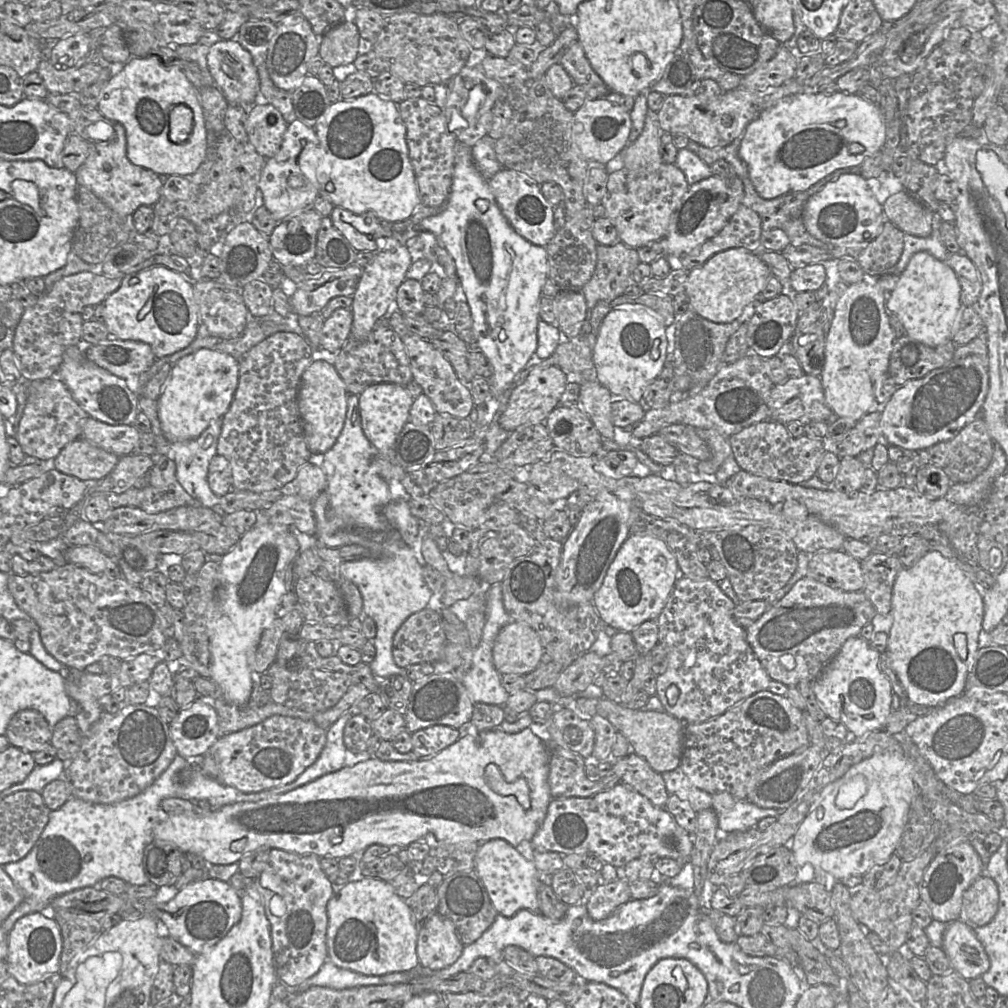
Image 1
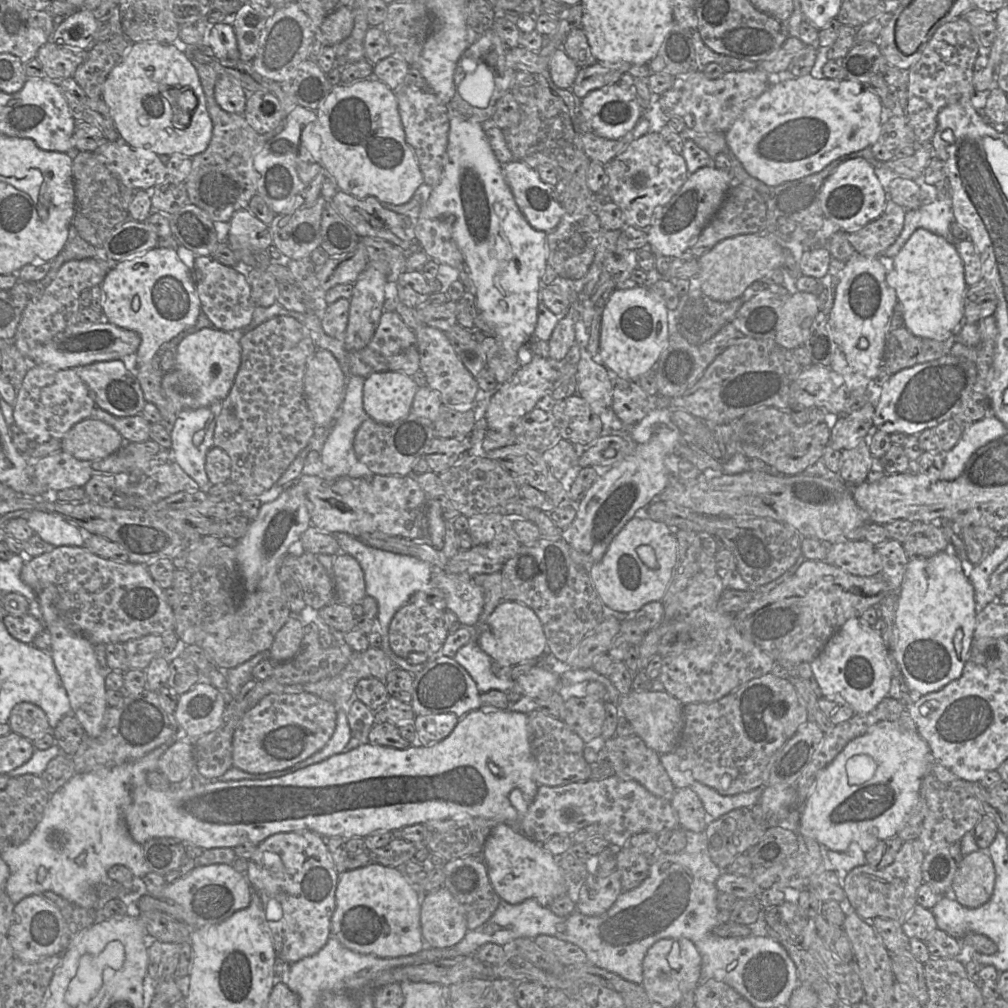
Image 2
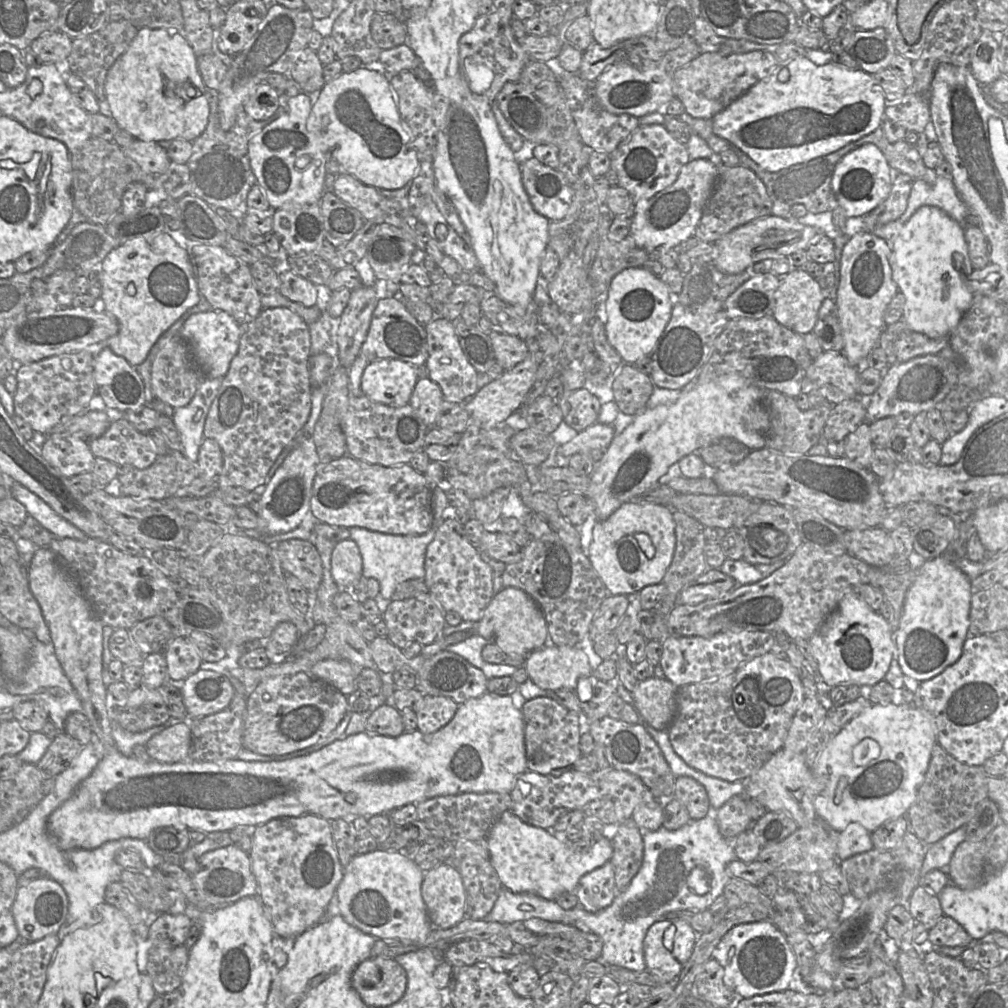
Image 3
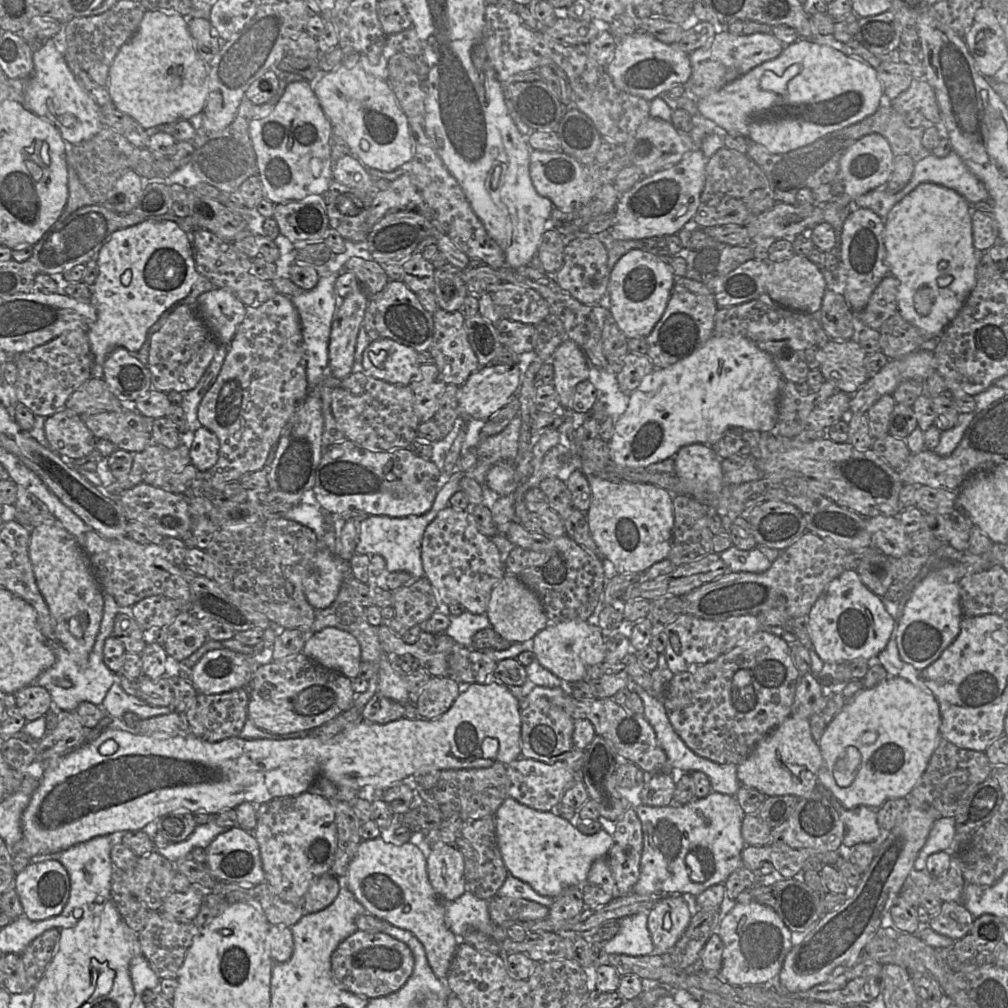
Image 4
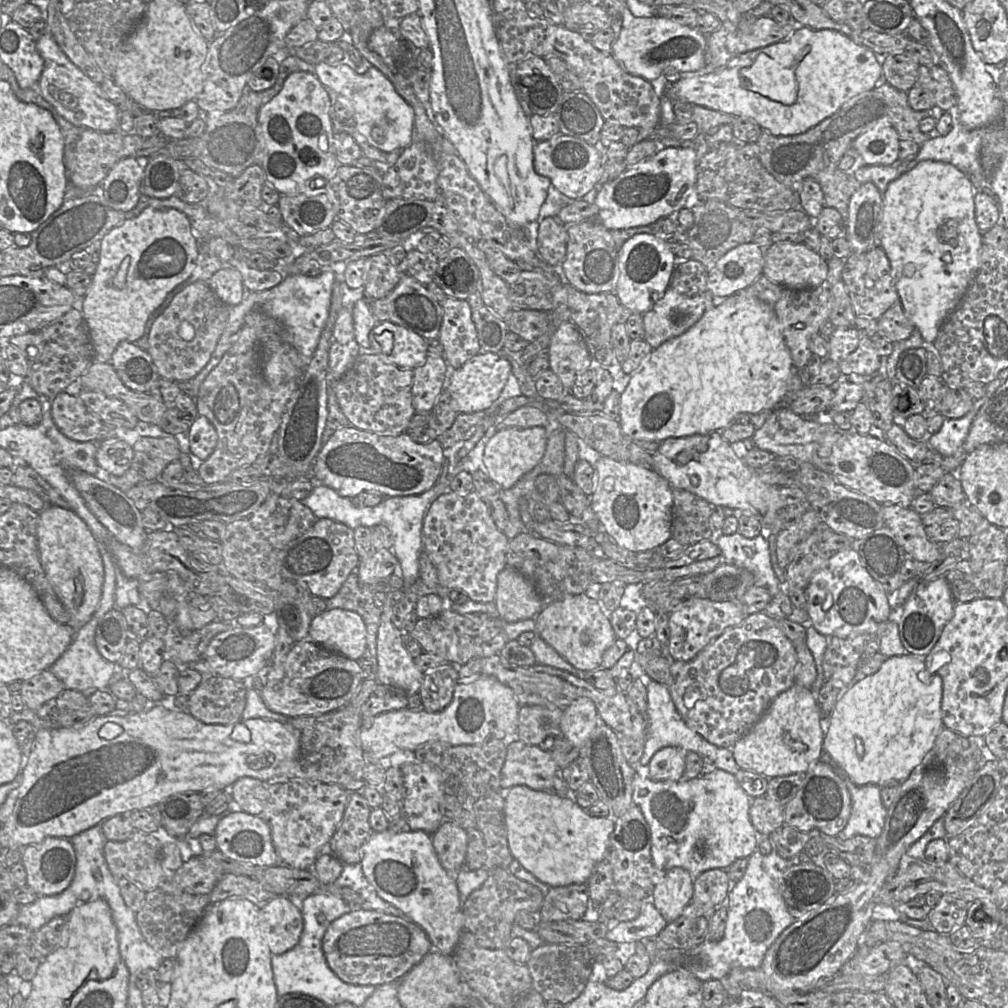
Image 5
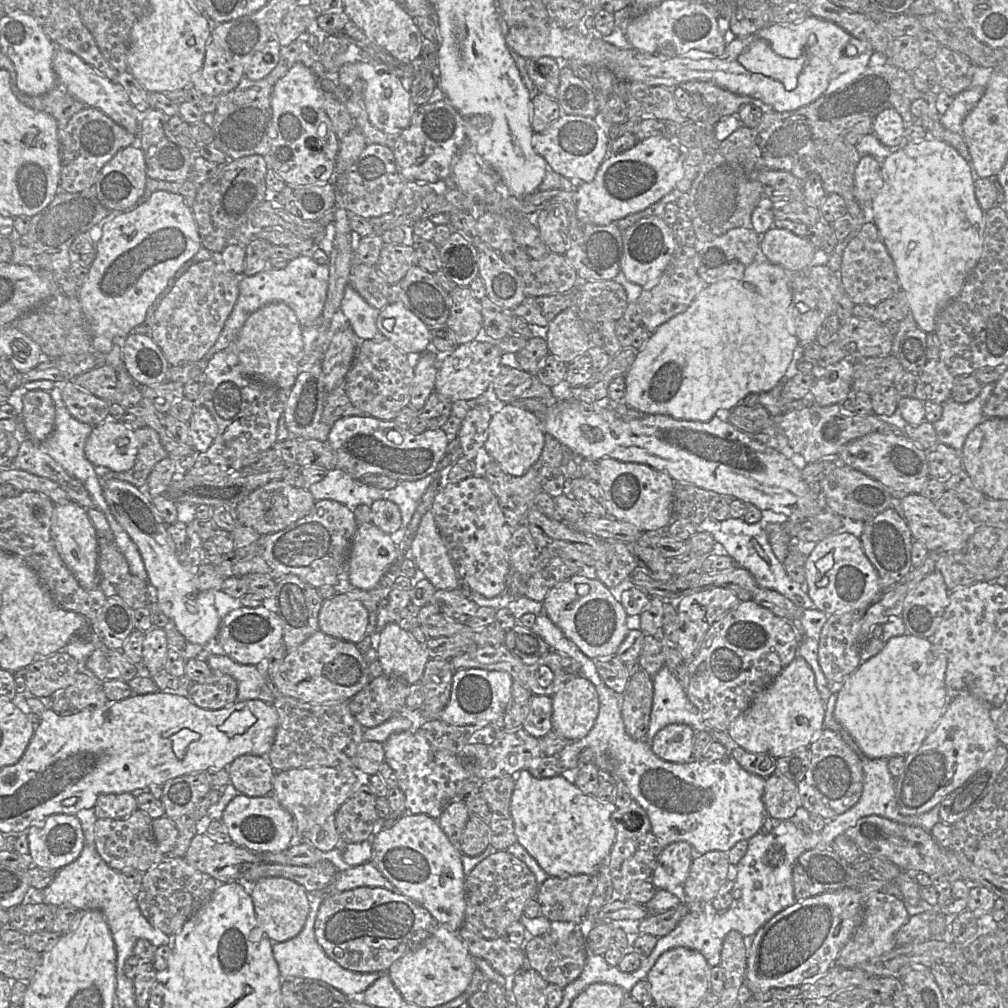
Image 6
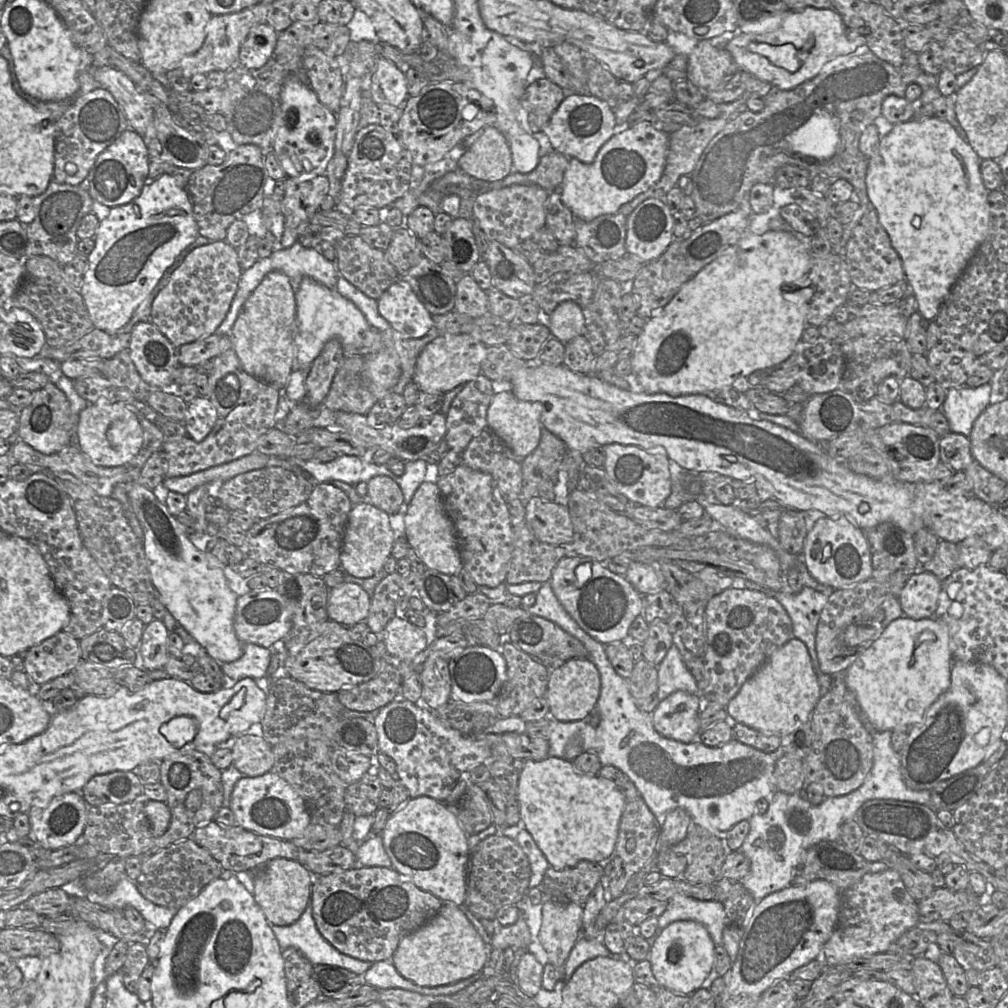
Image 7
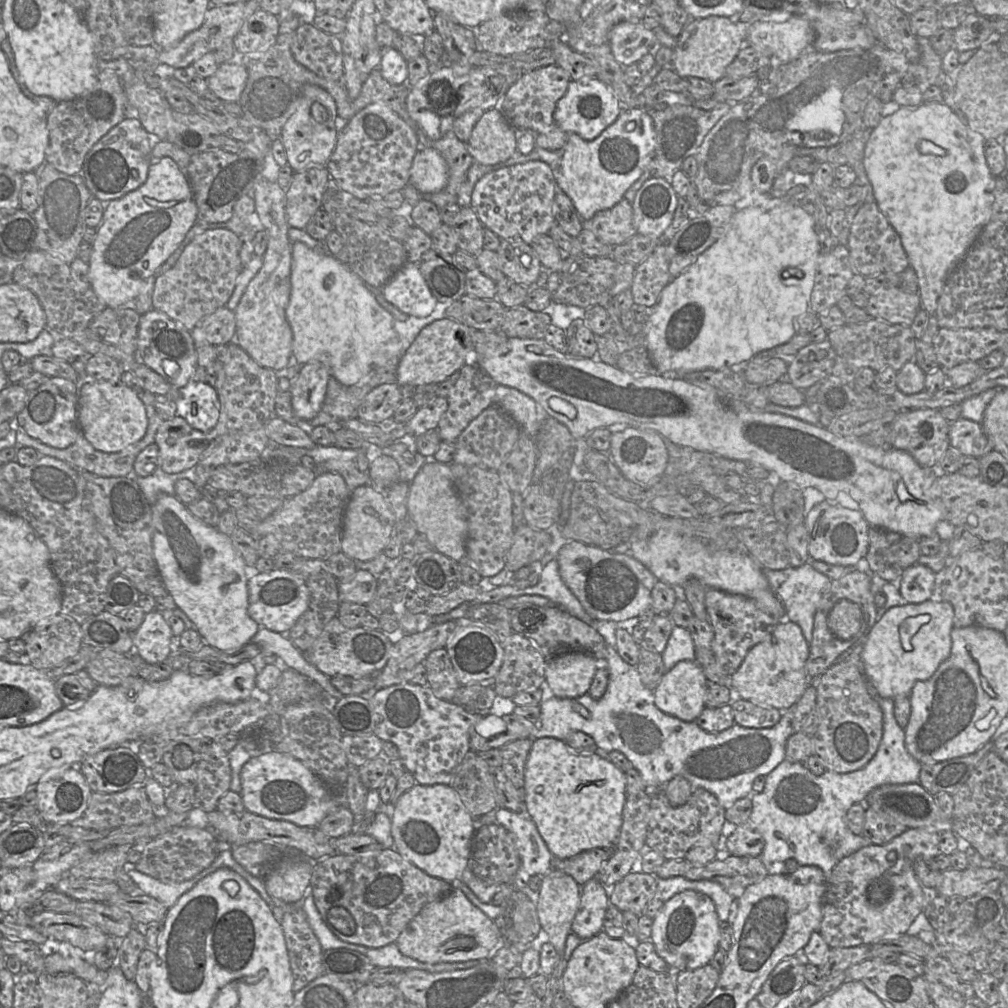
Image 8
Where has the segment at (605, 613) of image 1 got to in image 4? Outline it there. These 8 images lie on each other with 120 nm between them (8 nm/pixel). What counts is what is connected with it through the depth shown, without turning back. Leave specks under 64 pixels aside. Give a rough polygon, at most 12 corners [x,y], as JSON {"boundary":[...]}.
{"boundary":[[587,475],[603,560],[643,573],[668,558],[672,494]]}

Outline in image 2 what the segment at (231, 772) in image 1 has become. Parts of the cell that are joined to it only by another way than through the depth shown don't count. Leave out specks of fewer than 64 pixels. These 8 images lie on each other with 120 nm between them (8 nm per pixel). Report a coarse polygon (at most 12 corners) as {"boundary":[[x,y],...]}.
{"boundary":[[307,691],[266,694],[234,732],[233,766],[294,766],[338,711]]}

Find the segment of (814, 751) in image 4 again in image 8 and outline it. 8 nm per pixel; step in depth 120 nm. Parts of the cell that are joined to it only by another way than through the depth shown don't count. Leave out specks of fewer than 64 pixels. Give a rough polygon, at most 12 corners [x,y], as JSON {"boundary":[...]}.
{"boundary":[[783,620],[749,650],[731,698],[783,712],[811,683],[809,644]]}

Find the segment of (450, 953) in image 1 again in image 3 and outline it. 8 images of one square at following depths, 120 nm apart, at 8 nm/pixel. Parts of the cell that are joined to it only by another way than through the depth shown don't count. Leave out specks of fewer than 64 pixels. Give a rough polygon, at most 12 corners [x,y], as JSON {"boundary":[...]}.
{"boundary":[[445,862],[424,874],[423,901],[434,928],[466,917],[458,870]]}

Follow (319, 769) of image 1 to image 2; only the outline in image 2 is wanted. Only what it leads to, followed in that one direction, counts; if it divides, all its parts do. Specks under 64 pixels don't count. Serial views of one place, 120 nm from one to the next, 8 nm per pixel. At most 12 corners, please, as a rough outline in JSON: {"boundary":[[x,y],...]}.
{"boundary":[[345,709],[321,750],[288,769],[255,776],[279,777],[342,753],[351,738]]}

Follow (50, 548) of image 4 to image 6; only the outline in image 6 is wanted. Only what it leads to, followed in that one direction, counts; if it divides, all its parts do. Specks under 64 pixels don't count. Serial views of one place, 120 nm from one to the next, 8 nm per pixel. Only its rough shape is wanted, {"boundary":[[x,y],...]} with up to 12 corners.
{"boundary":[[55,505],[51,534],[79,585],[97,586],[98,540],[85,509]]}

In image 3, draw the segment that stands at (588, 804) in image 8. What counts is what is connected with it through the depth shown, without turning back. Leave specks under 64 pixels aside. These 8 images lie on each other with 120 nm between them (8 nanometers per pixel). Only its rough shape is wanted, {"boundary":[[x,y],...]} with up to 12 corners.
{"boundary":[[512,810],[487,845],[503,888],[555,900],[611,861]]}

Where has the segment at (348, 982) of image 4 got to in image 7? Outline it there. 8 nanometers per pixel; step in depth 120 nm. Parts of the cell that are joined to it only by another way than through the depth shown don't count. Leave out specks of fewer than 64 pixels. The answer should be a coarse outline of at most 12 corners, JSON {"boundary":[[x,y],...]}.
{"boundary":[[392,867],[313,877],[339,952],[391,959],[443,904]]}

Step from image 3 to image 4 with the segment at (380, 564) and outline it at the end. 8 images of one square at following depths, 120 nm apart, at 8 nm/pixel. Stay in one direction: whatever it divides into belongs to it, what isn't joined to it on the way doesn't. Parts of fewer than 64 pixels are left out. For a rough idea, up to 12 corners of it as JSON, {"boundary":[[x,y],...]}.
{"boundary":[[452,473],[432,508],[403,518],[371,515],[356,553],[380,555],[388,573],[423,577],[425,529],[460,489]]}

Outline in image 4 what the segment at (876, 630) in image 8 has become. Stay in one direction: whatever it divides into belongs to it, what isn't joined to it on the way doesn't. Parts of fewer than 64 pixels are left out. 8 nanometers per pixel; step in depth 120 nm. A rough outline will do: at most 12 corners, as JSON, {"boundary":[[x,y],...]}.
{"boundary":[[925,684],[863,688],[819,744],[846,809],[906,798],[940,739]]}

